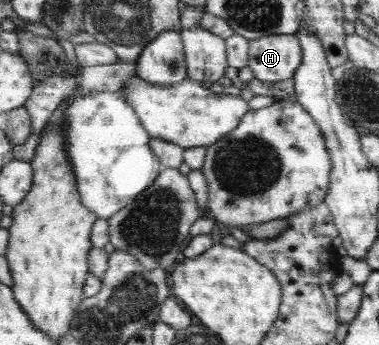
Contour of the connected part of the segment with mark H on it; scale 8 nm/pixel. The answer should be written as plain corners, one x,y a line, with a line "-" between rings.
271,34
249,41
248,66
254,77
263,82
277,82
294,78
295,69
301,64
302,48
294,34

